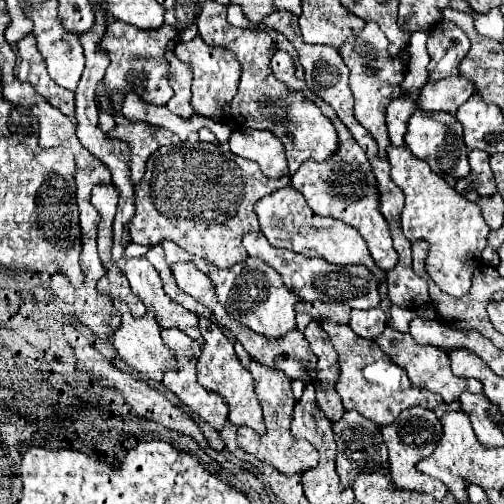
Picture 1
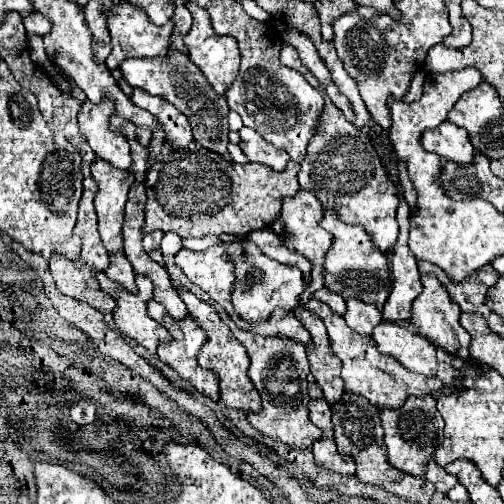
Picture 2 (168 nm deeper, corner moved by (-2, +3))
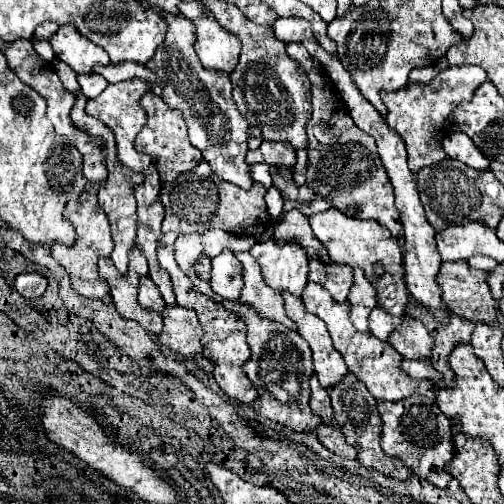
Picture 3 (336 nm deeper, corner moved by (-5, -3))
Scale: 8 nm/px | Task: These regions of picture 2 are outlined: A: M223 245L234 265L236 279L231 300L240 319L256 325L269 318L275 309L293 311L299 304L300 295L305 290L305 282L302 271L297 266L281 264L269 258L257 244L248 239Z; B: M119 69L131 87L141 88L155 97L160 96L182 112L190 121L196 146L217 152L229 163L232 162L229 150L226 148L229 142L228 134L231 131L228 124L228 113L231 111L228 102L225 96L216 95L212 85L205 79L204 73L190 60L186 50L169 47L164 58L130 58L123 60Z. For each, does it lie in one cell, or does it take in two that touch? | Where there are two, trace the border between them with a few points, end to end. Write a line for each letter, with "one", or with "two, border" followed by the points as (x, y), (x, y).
A: one
B: one

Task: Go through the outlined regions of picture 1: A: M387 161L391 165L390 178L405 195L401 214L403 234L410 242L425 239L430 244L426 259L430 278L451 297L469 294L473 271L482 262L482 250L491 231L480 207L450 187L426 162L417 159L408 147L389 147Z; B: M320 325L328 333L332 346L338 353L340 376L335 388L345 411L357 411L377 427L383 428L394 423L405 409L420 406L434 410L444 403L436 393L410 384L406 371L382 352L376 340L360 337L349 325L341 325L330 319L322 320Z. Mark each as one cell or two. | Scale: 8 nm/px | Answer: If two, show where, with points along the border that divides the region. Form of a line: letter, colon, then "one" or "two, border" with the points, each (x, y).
A: one
B: one

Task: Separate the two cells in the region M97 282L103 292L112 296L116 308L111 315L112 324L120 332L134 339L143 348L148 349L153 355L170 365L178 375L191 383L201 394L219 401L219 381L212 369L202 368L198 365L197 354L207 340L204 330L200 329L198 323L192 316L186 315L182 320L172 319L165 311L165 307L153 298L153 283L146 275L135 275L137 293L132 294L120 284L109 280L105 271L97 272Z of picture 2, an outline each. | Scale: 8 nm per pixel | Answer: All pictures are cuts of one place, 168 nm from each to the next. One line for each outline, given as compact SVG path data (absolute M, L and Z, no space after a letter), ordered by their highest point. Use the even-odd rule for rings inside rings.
M105 271L97 272L97 282L100 289L109 294L109 296L112 296L112 299L115 301L116 308L111 315L114 327L123 334L129 336L130 339L133 338L139 345L143 346L143 348L148 349L151 354L157 355L157 347L159 347L161 343L169 341L170 337L168 330L164 329L162 324L153 320L147 312L147 300L153 297L152 280L149 280L146 275L135 275L135 284L137 286L137 293L135 294L132 294L132 292L129 292L126 288L121 287L120 284L109 280Z
M153 297L147 300L147 312L153 320L162 324L164 329L167 329L169 333L170 340L161 343L156 349L157 356L160 357L160 360L170 365L182 379L189 381L201 394L214 401L219 401L219 381L215 372L212 369L202 368L198 365L197 361L198 351L202 348L205 340L207 340L204 330L200 329L198 323L192 319L192 316L186 315L182 320L172 319L172 316L168 315L167 311L165 311L165 307L159 304L159 302L156 302Z

